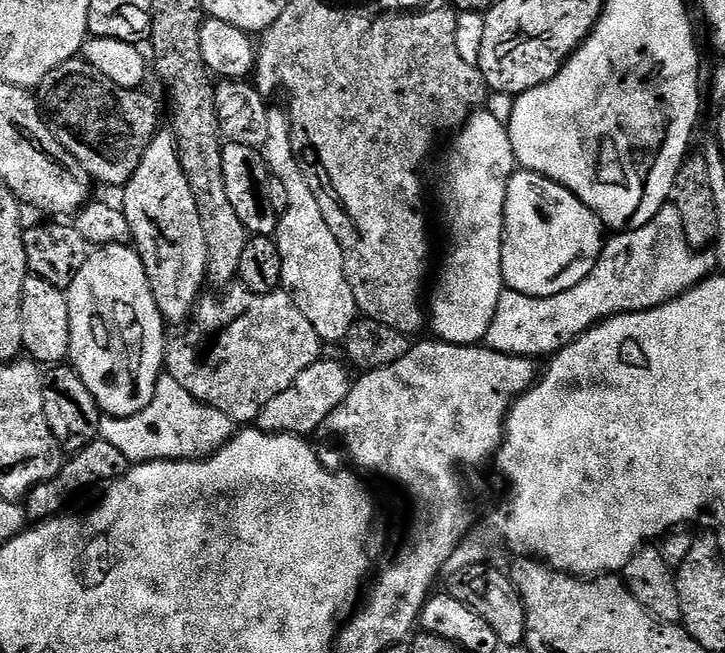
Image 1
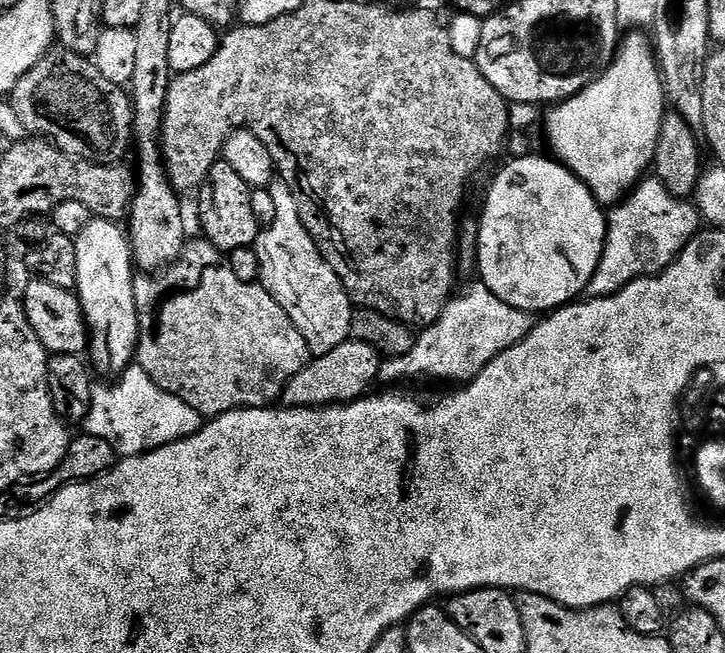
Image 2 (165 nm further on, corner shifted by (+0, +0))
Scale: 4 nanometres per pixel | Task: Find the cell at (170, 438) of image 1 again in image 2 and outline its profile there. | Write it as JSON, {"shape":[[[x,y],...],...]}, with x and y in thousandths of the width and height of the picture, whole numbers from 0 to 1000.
{"shape":[[[179,560],[172,570],[166,571],[159,585],[149,587],[154,588],[134,587],[128,593],[124,634],[120,643],[114,645],[113,655],[120,666],[152,677],[152,683],[157,683],[161,700],[193,698],[197,692],[218,689],[251,671],[262,671],[284,648],[283,639],[277,637],[273,628],[268,628],[268,622],[257,622],[251,609],[223,597],[223,591],[218,591],[212,579],[207,579],[207,573],[201,573],[201,567],[190,560]]]}

